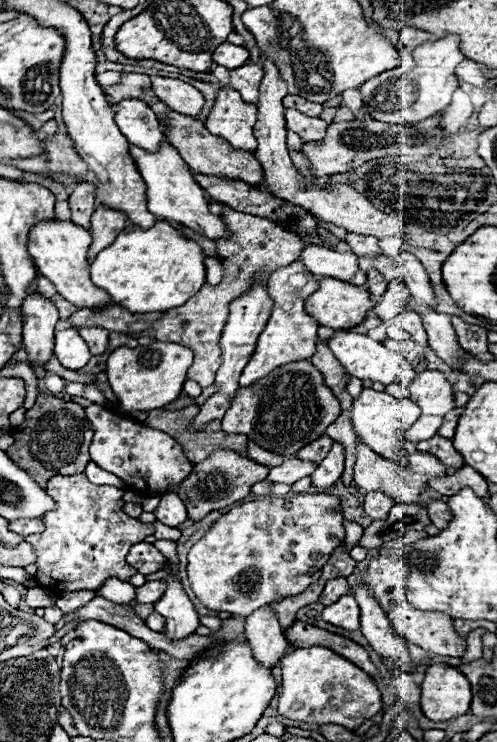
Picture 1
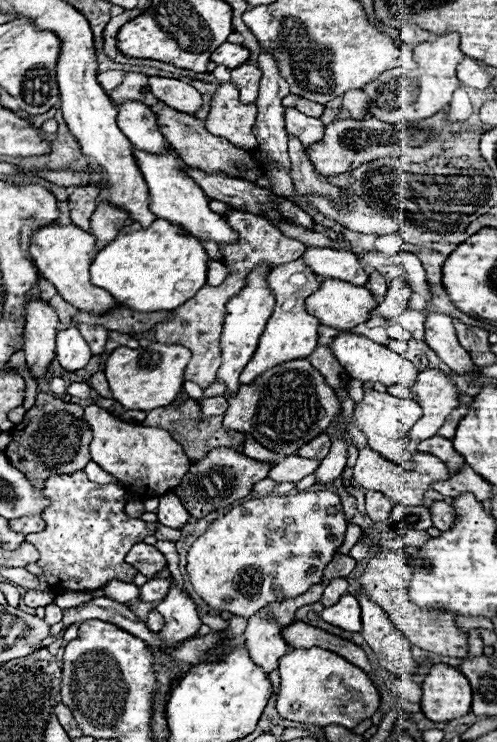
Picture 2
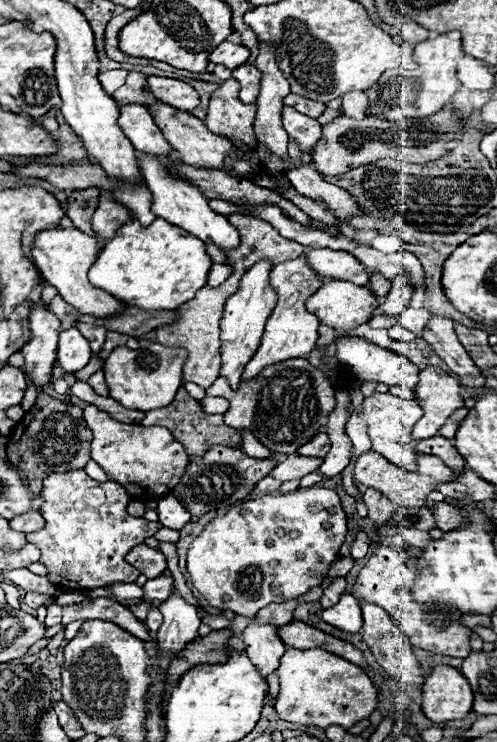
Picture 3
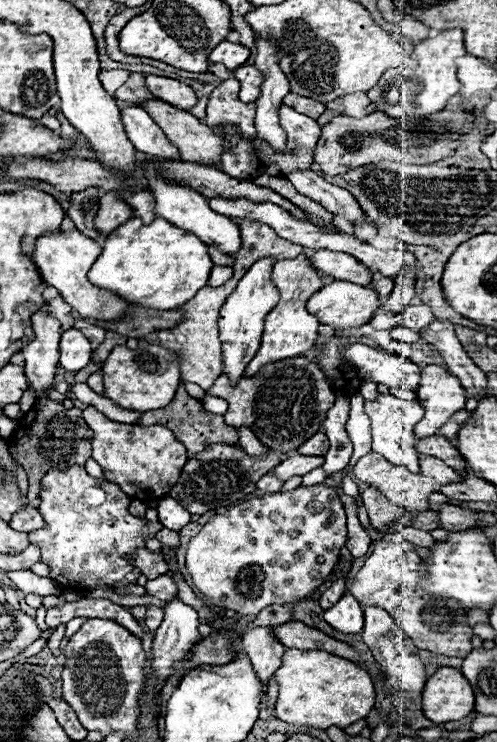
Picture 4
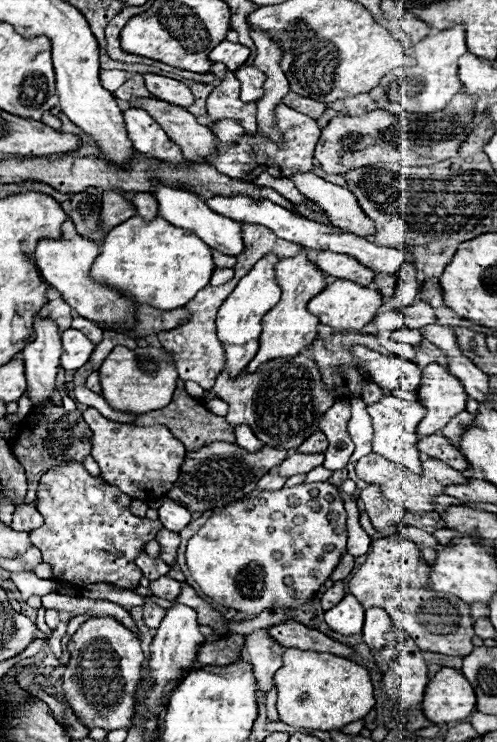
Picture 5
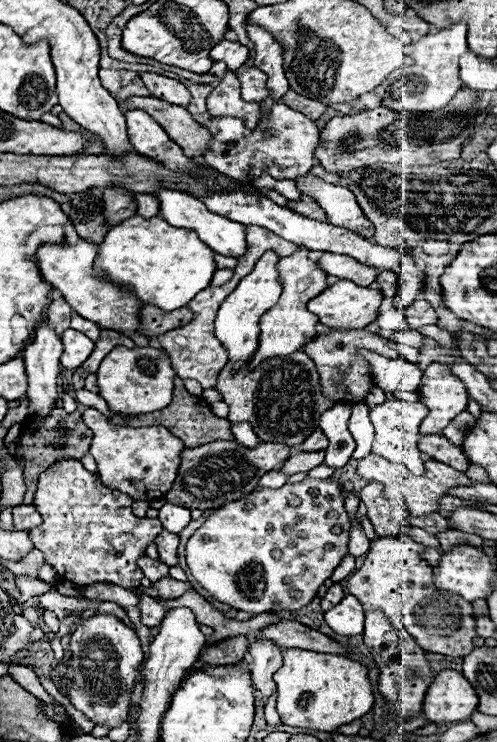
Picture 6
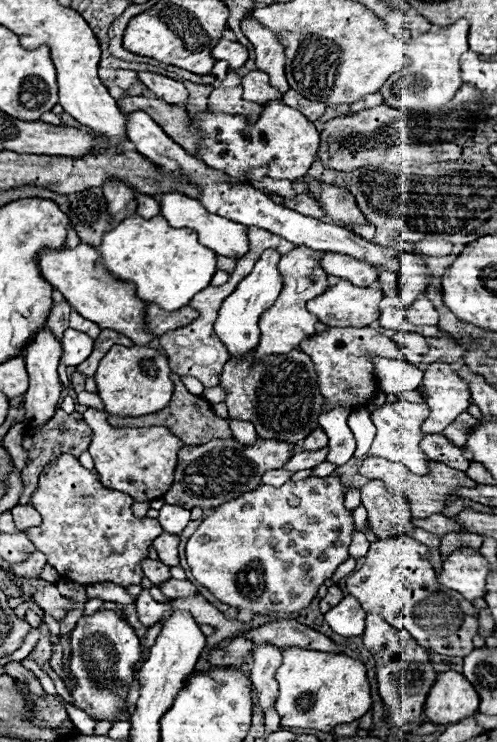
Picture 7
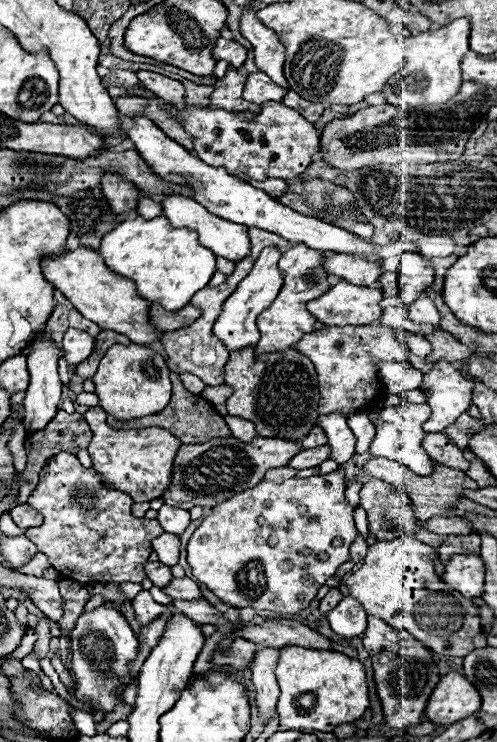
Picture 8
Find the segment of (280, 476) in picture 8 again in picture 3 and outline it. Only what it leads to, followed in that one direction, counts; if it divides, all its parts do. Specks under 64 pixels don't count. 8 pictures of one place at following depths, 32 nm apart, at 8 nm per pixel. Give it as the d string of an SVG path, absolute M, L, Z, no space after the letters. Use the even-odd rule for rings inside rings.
M266 476L264 480L260 480L260 482L256 484L256 490L262 492L262 494L272 494L272 492L276 492L278 488L280 488L280 482L278 482L278 480L272 480L270 476Z

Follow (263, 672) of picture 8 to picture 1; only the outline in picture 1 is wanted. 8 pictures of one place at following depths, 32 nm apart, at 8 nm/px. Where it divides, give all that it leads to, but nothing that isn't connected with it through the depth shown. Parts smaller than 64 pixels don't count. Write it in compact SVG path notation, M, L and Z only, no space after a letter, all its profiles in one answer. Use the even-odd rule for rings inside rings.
M270 604L258 608L246 618L244 636L248 638L256 660L266 668L274 668L276 662L282 658L284 650L288 648L284 630Z

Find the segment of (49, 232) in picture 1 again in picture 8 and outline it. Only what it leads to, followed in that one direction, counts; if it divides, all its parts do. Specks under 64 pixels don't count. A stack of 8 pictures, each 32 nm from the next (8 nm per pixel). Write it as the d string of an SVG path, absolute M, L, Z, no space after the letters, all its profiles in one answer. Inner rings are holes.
M78 246L76 250L68 250L58 256L44 256L42 272L44 278L52 282L54 288L60 290L84 318L96 322L102 330L116 330L128 336L134 344L150 344L154 340L160 340L160 334L148 320L150 302L138 296L136 286L130 280L114 276L100 260L100 254L96 250Z

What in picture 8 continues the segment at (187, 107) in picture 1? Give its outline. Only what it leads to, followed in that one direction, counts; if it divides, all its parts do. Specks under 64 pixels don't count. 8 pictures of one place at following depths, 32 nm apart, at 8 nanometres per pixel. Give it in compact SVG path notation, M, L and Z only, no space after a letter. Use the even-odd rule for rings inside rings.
M140 70L136 72L138 74L138 80L140 84L154 92L158 98L166 100L166 102L172 102L172 104L184 104L184 98L186 98L186 90L184 86L178 82L178 80L172 80L172 78L166 78L162 74L154 74L154 72L146 72L146 70Z

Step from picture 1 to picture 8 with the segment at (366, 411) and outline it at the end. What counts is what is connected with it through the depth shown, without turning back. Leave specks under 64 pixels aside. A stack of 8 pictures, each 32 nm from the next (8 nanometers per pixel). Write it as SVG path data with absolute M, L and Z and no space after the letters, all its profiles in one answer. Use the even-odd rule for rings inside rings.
M402 402L398 406L380 408L380 412L378 412L378 428L376 428L376 436L374 436L372 444L370 444L370 454L376 456L376 458L388 458L388 460L402 462L414 474L428 476L432 472L434 462L430 462L428 454L420 448L420 444L424 440L422 424L424 424L424 420L428 420L428 416L430 416L430 406L428 404Z

